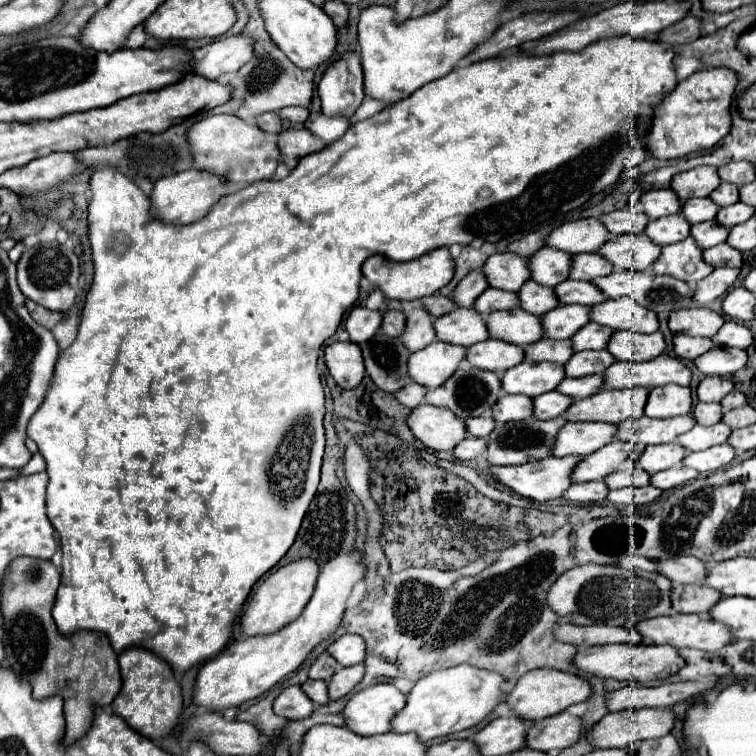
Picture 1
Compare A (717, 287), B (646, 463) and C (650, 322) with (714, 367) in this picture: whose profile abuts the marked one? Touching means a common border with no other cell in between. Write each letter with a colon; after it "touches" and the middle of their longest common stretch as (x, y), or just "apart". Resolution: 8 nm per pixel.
A: apart
B: apart
C: apart

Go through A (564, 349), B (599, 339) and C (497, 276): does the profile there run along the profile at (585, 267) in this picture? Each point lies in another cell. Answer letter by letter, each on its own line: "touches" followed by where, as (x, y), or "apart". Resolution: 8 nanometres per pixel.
A: apart
B: apart
C: apart

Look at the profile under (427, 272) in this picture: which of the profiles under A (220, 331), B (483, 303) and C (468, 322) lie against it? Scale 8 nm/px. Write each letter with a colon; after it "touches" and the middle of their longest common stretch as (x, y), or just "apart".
A: touches (397, 260)
B: apart
C: apart

